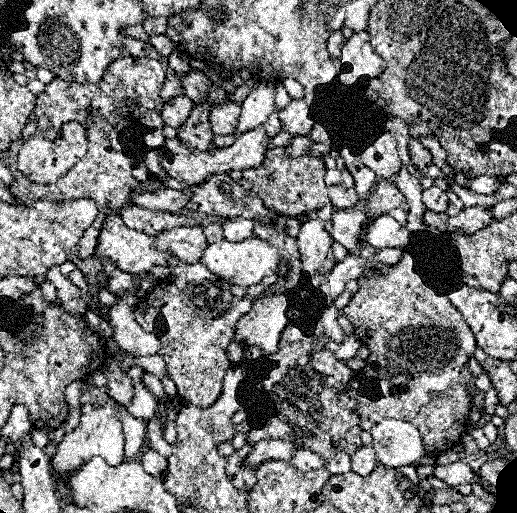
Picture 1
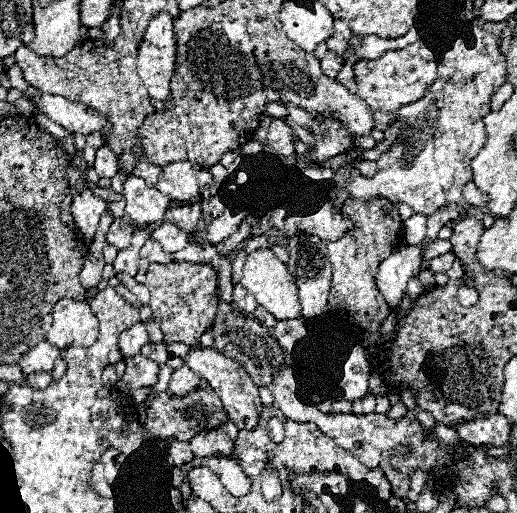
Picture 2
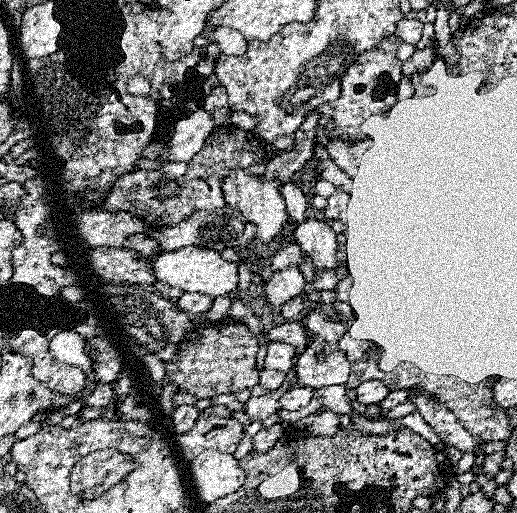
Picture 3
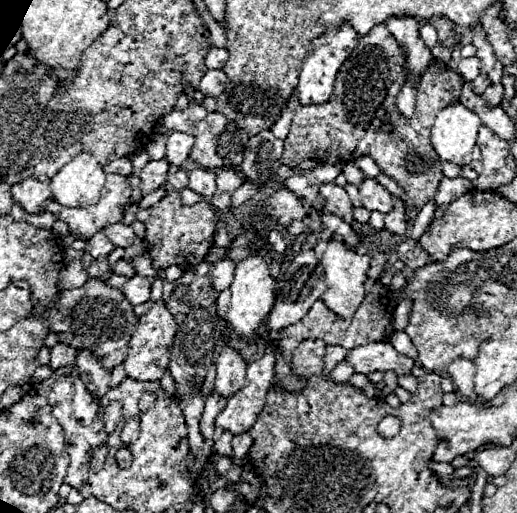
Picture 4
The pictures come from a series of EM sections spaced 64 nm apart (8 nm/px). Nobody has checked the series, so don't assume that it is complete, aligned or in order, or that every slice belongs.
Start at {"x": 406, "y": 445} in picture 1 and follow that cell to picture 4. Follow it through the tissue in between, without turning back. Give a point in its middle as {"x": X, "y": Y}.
{"x": 454, "y": 132}

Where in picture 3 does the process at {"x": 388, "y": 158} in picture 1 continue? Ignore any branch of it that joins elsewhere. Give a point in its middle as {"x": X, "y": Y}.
{"x": 295, "y": 400}

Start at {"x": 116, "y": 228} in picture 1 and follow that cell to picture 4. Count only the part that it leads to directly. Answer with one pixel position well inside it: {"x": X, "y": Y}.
{"x": 241, "y": 409}

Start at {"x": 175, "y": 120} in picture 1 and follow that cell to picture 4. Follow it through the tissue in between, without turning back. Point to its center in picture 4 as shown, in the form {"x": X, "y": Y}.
{"x": 90, "y": 368}

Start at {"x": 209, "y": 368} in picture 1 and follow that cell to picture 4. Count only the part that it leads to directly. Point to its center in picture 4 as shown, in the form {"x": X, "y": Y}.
{"x": 371, "y": 321}

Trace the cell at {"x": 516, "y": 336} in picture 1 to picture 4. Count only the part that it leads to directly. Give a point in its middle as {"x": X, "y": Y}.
{"x": 325, "y": 54}

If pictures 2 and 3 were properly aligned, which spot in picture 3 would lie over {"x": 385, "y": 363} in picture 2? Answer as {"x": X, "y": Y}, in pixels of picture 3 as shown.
{"x": 79, "y": 193}

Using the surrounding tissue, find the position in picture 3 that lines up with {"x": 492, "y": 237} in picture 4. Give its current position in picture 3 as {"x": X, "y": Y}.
{"x": 362, "y": 71}

